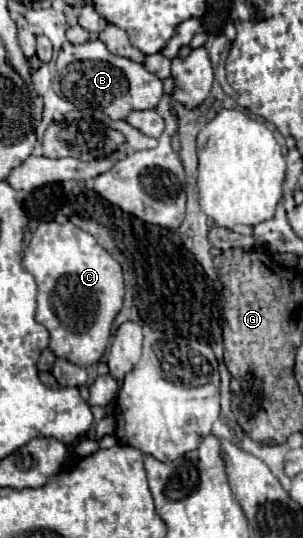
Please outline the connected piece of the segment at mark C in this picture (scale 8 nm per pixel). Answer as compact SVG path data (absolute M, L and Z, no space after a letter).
M62 212L53 221L39 222L38 227L23 253L23 269L35 277L39 287L35 319L49 331L49 349L55 357L83 367L95 365L105 353L113 319L123 307L122 267L93 235L75 227Z

